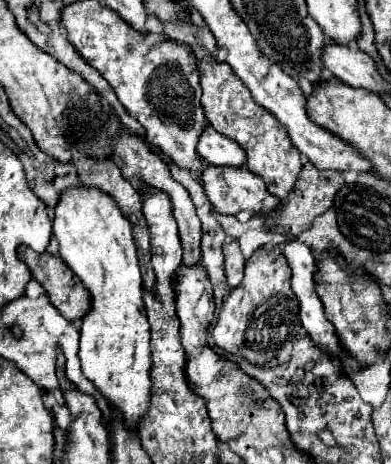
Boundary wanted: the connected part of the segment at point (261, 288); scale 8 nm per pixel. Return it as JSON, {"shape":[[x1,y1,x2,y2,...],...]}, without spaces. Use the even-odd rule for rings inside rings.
{"shape":[[232,241,230,245,224,247,224,257,226,257,224,261,226,279,232,291,220,309,216,327,212,331,212,339,220,349,240,355,252,365,262,367,268,361,272,361,276,353,282,349,282,345,294,339,302,329,298,317,298,299,290,289,290,267,278,245,272,249,262,247,254,251,254,255,248,261,244,261,238,243],[244,263,246,263,246,271,244,271]]}

